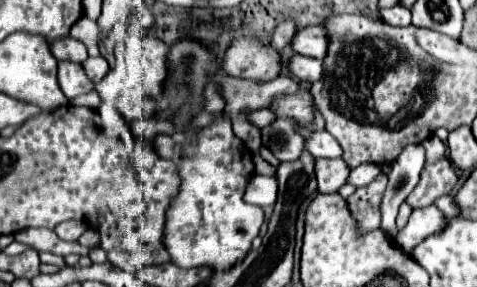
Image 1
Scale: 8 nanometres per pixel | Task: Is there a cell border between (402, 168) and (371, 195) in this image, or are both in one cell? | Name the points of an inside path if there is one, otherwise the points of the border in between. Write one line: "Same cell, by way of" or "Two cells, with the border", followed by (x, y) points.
Two cells, with the border (379, 228), (380, 204), (388, 183), (388, 175)

